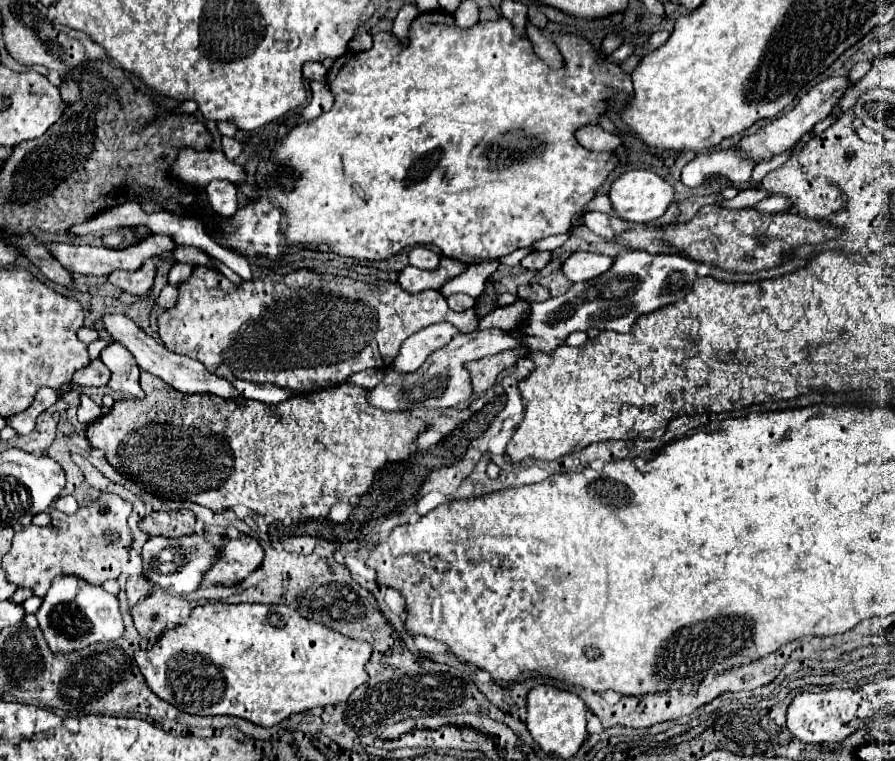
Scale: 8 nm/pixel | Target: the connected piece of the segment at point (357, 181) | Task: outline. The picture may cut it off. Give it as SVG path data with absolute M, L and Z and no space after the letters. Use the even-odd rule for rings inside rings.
M438 7L434 11L420 13L412 21L408 31L408 43L400 43L400 39L392 33L376 33L372 49L340 57L334 63L334 71L328 71L326 83L334 95L332 109L312 121L296 125L282 137L282 145L276 151L276 165L292 167L296 173L300 173L300 181L296 183L294 191L288 193L278 185L278 181L270 181L270 189L258 191L258 199L252 205L236 211L232 217L220 217L220 227L224 229L226 245L246 253L248 257L266 255L272 261L279 260L285 254L285 248L298 245L316 245L316 249L320 251L334 251L346 257L370 261L388 259L404 247L436 245L440 247L444 257L452 257L466 265L472 265L488 259L500 259L520 247L530 247L534 241L540 241L544 237L566 233L572 227L572 217L584 211L584 207L598 195L598 189L608 179L608 175L620 165L620 157L614 151L596 153L582 147L576 139L576 131L586 125L598 125L598 117L606 115L610 99L614 99L616 93L632 95L632 77L624 73L618 63L612 63L606 59L606 55L598 53L594 45L584 37L578 37L574 33L554 33L552 41L564 57L564 65L560 69L552 69L550 65L546 65L534 53L532 41L526 39L524 33L520 35L520 31L504 17L496 21L478 21L474 27L462 29L456 25L452 13ZM276 207L280 207L286 215L284 235L278 231L279 217L272 213L272 209Z

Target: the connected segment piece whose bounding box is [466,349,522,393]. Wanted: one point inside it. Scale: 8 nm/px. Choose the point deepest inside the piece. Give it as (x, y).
(484, 372)

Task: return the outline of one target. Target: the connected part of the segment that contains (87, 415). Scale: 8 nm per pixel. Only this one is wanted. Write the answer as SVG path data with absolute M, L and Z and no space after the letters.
M80 395L80 407L78 407L78 421L90 425L92 419L98 419L102 415L100 407L88 397L88 395Z

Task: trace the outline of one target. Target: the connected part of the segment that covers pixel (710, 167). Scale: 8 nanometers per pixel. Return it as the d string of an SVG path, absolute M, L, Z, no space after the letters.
M734 149L700 153L682 169L682 183L686 187L700 187L706 181L706 177L712 177L712 175L742 183L750 179L754 167L756 167L754 161L744 159Z

